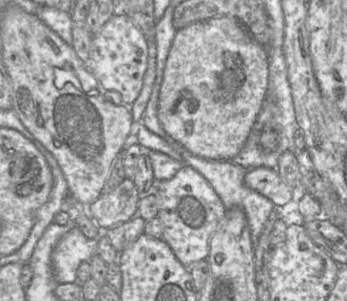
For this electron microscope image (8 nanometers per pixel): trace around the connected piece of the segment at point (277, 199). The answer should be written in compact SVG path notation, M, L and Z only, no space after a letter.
M263 166L250 169L245 174L244 184L267 197L275 207L284 206L291 200L291 188L274 169Z

